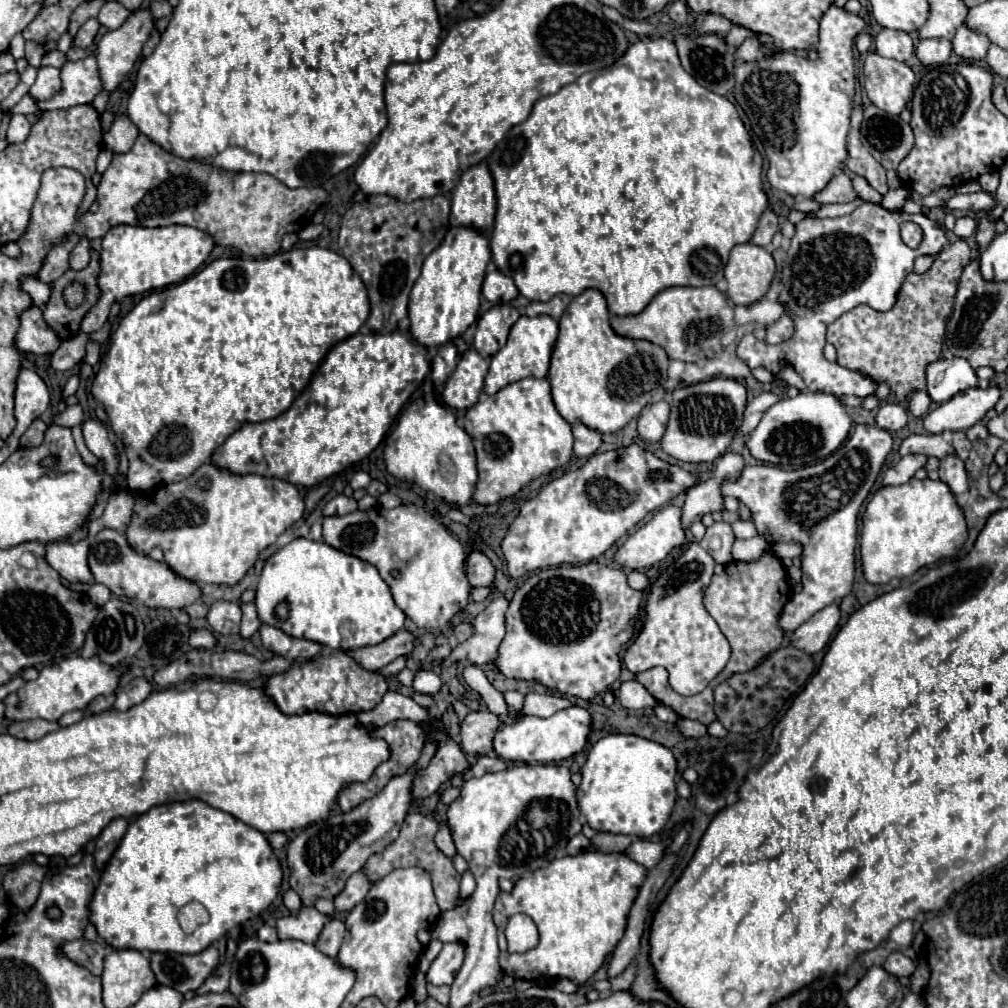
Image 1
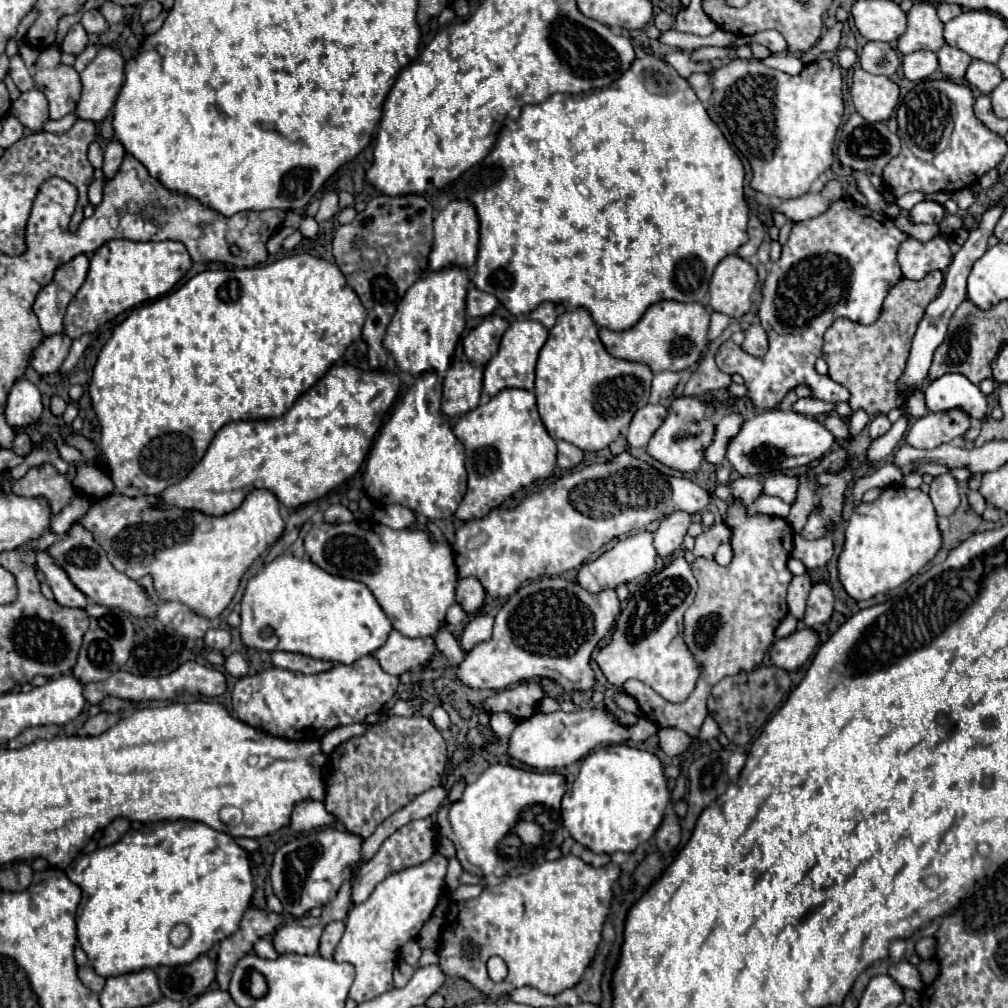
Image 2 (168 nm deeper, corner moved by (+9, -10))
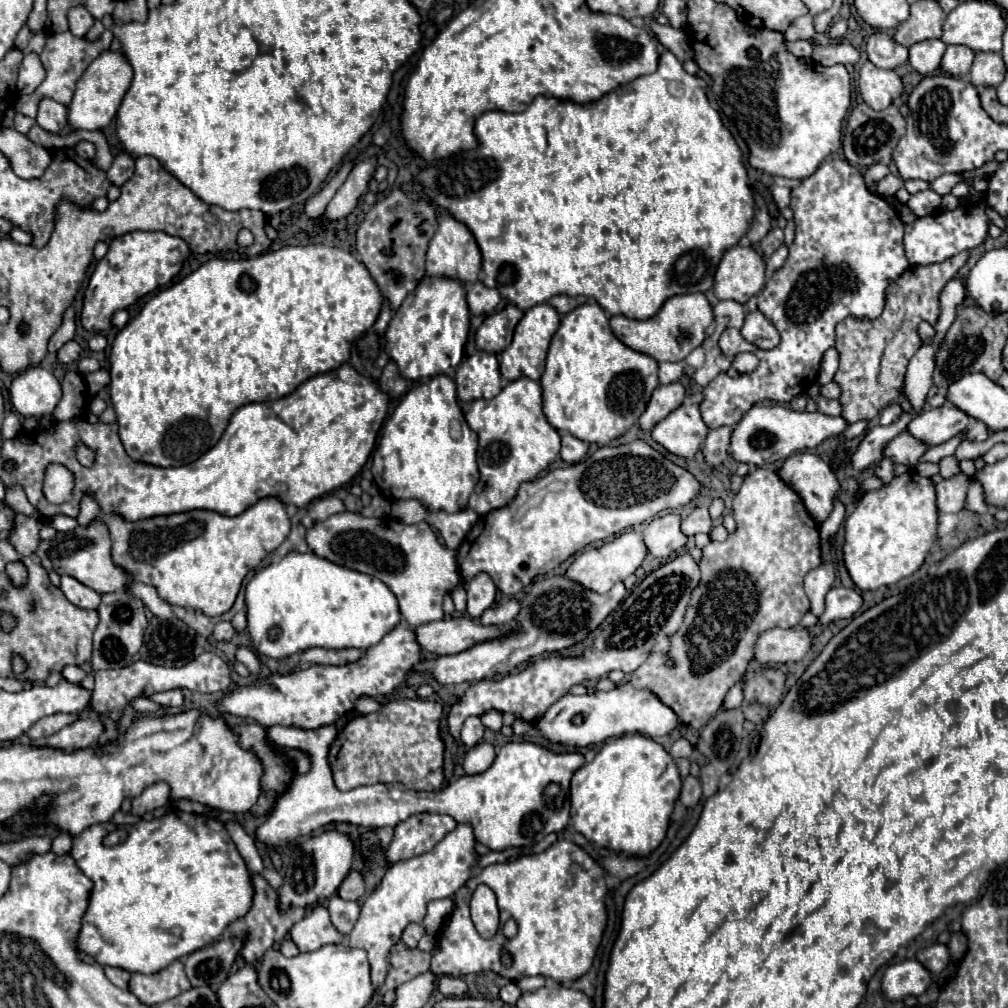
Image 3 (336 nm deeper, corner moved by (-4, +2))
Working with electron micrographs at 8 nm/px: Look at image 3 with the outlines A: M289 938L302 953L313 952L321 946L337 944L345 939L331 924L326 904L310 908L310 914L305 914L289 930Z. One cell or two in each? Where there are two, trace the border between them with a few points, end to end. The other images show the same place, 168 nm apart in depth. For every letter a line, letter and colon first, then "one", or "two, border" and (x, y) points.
A: one

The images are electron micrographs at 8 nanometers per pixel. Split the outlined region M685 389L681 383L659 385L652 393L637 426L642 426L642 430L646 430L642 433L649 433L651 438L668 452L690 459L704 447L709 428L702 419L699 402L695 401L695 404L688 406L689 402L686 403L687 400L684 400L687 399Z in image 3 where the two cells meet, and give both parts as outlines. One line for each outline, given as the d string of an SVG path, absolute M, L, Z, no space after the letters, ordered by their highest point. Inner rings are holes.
M672 383L667 386L659 385L646 406L643 414L640 416L637 426L642 426L642 433L649 433L658 422L661 422L679 408L680 405L686 404L687 396L685 386L681 383Z
M689 402L670 412L649 434L668 452L690 459L704 447L709 428L702 419L699 402L688 405Z

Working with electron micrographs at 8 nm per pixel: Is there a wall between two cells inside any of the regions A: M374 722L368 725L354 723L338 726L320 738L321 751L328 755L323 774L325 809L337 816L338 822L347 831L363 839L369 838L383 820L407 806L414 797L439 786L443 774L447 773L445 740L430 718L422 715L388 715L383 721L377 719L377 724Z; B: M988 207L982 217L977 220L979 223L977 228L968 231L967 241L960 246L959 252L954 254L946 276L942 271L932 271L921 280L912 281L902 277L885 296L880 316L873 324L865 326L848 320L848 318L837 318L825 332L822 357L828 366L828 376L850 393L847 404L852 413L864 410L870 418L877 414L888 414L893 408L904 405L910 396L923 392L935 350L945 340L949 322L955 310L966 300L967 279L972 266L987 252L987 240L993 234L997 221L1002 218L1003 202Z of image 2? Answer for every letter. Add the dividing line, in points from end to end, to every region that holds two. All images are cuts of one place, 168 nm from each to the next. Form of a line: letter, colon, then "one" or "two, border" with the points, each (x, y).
A: two, border (368, 725), (359, 735), (353, 735), (344, 739), (328, 755)
B: two, border (944, 276), (939, 292), (926, 306), (916, 325), (906, 362), (896, 382), (902, 404)

